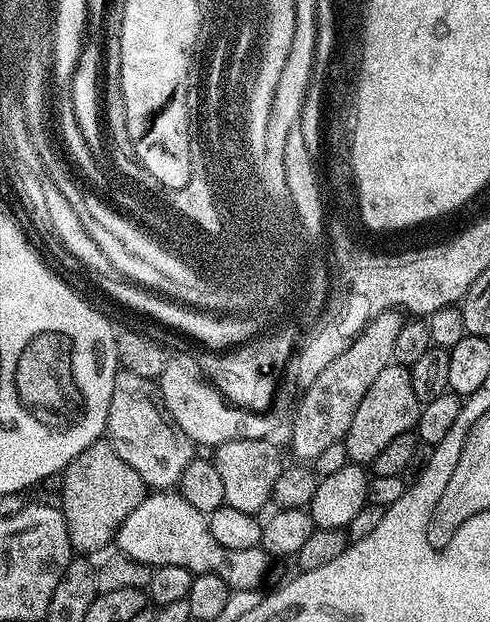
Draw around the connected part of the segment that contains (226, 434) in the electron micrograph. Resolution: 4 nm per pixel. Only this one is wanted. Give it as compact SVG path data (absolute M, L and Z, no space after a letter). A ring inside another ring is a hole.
M185 353L179 354L178 357L170 356L166 360L165 369L159 376L159 401L169 420L177 428L182 429L197 447L201 447L201 445L216 447L235 439L265 439L270 436L269 432L273 429L272 423L265 418L264 412L239 409L236 405L230 405L222 397L220 391L215 386L210 385L201 374L198 358L196 356L188 357Z

